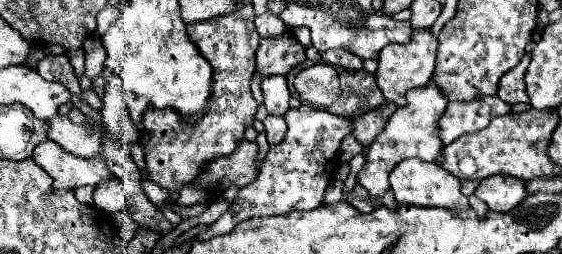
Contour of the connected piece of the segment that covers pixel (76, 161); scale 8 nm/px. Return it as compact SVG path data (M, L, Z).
M51 140L41 142L35 148L33 158L35 158L35 164L41 166L53 178L53 188L57 190L79 188L79 186L99 186L101 182L113 176L101 152L93 158L81 158L61 150L61 146Z

